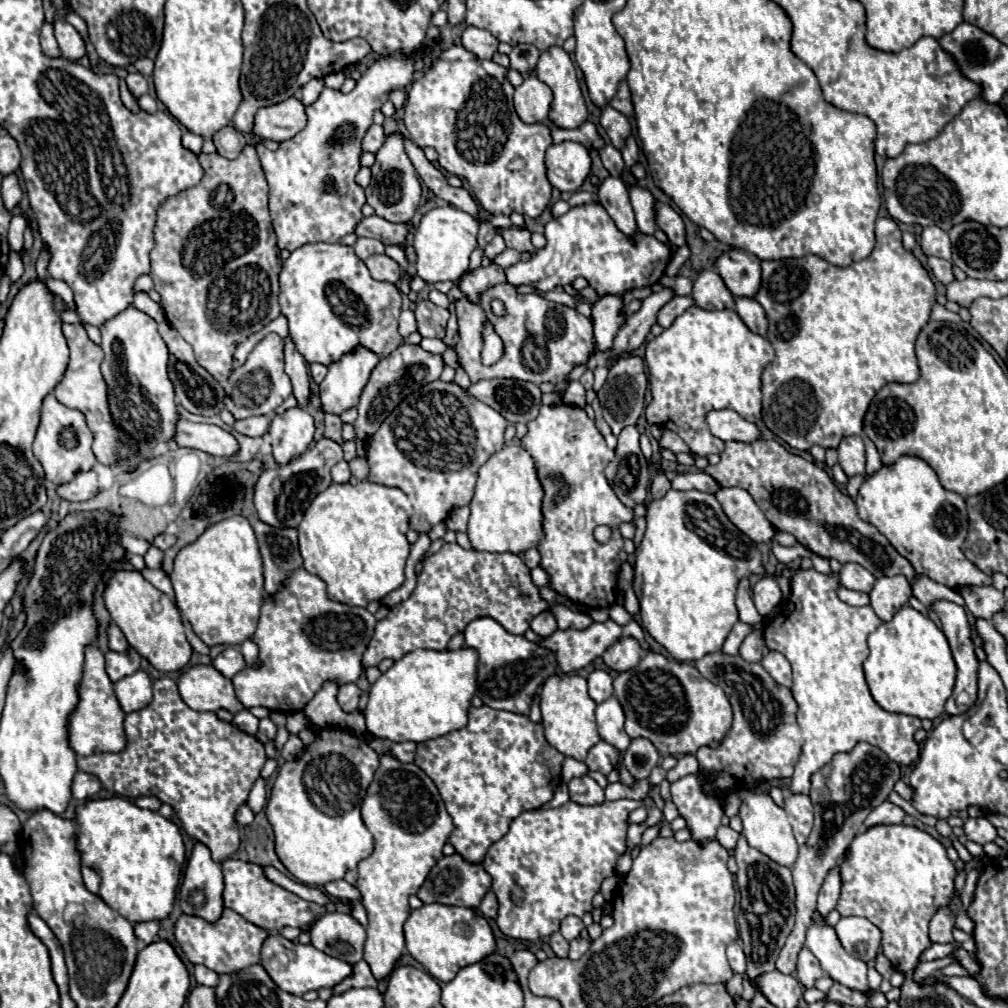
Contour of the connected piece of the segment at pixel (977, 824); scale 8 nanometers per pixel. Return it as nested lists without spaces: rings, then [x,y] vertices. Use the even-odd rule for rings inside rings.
[[[986,817],[968,819],[964,823],[964,835],[968,841],[984,845],[984,843],[990,843],[996,839],[996,827]]]

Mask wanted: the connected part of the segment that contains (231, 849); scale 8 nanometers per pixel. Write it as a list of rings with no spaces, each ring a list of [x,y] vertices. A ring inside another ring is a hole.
[[[170,677],[154,681],[152,703],[126,715],[124,729],[128,737],[124,753],[78,757],[78,769],[98,775],[114,795],[136,799],[150,793],[162,803],[172,805],[184,831],[194,841],[204,843],[216,863],[236,853],[240,845],[236,811],[246,803],[266,761],[262,741],[232,723],[220,721],[216,713],[192,711],[182,701],[176,681]]]

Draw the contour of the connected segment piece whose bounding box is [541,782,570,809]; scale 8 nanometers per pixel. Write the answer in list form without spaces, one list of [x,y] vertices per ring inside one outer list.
[[[560,783],[554,793],[554,796],[551,801],[543,805],[542,809],[559,807],[564,803],[567,803],[570,800],[568,786],[566,783]]]

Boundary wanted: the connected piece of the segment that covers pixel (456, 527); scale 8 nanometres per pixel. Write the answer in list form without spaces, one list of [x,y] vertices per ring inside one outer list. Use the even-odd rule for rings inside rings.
[[[469,506],[458,507],[451,511],[445,520],[446,526],[449,530],[454,532],[466,532],[467,524],[470,517]]]

